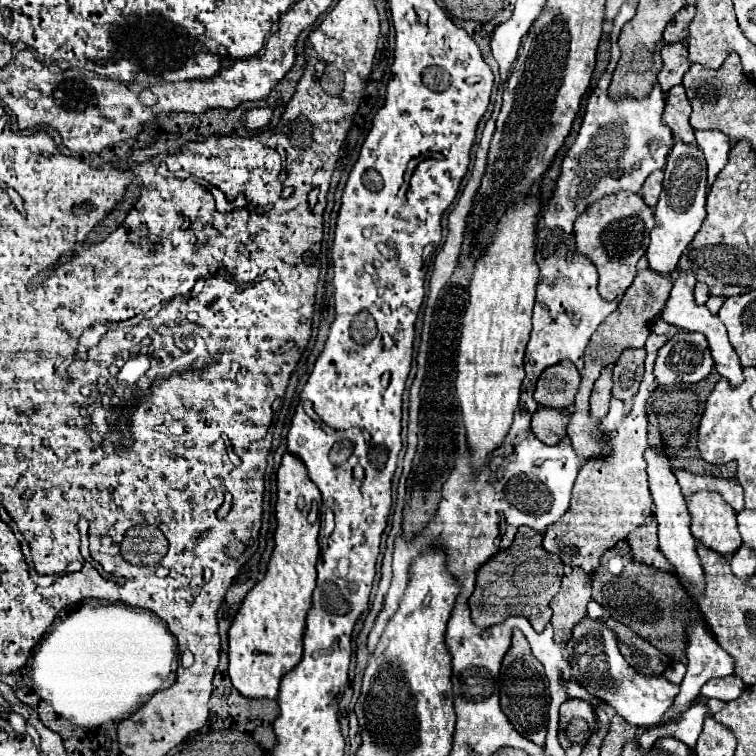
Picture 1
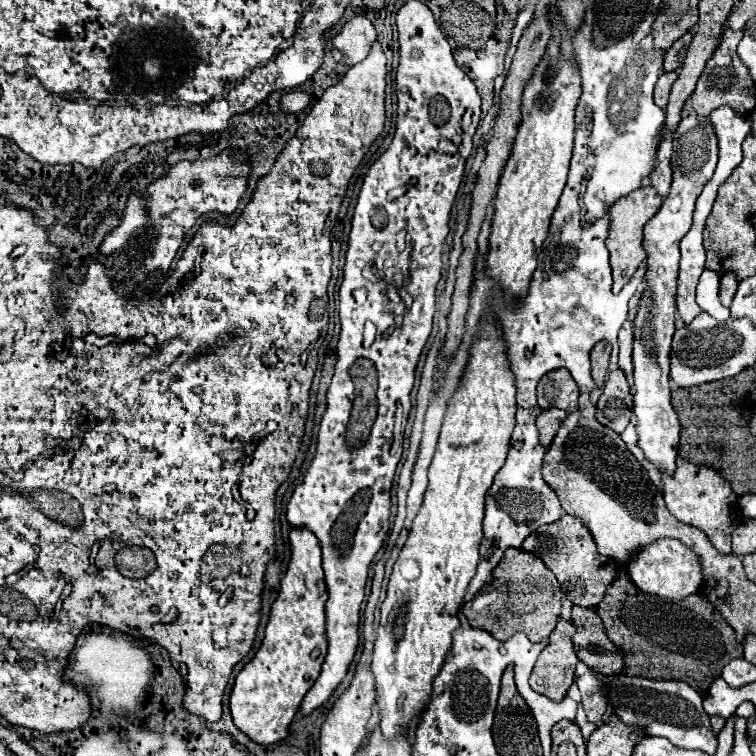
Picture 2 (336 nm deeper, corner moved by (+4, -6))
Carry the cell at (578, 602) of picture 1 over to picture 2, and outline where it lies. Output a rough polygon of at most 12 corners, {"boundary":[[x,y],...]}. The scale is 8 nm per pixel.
{"boundary":[[560,619],[530,675],[530,687],[564,699],[578,663],[576,627]]}

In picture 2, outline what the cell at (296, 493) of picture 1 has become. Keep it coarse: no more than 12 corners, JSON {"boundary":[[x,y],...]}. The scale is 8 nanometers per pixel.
{"boundary":[[318,539],[292,559],[260,651],[230,693],[260,745],[288,737],[318,679],[328,591]]}

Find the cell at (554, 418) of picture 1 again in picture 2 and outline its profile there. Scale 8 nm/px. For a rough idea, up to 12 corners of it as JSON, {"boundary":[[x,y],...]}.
{"boundary":[[546,409],[536,425],[540,443],[548,447],[564,419],[566,411]]}

